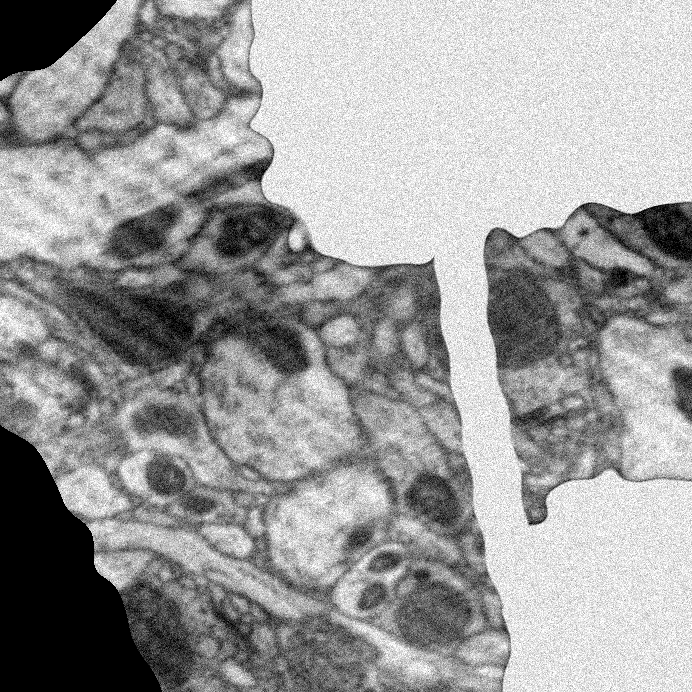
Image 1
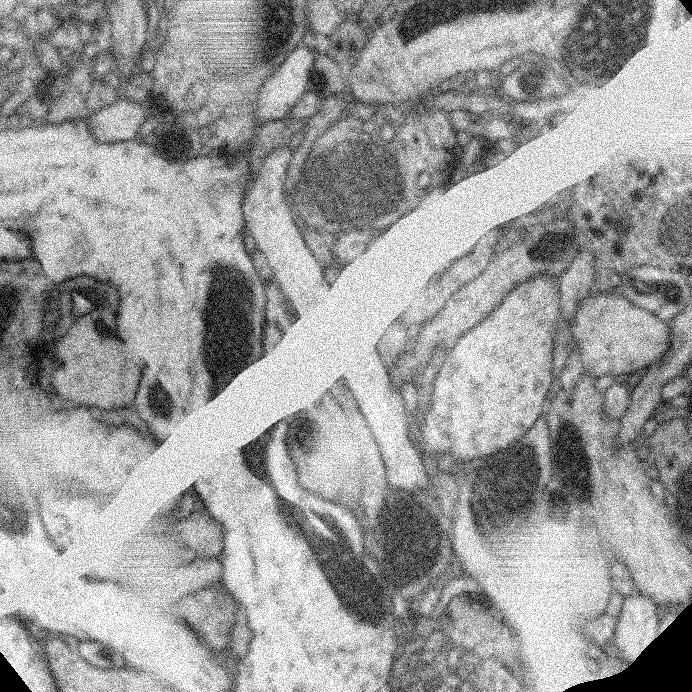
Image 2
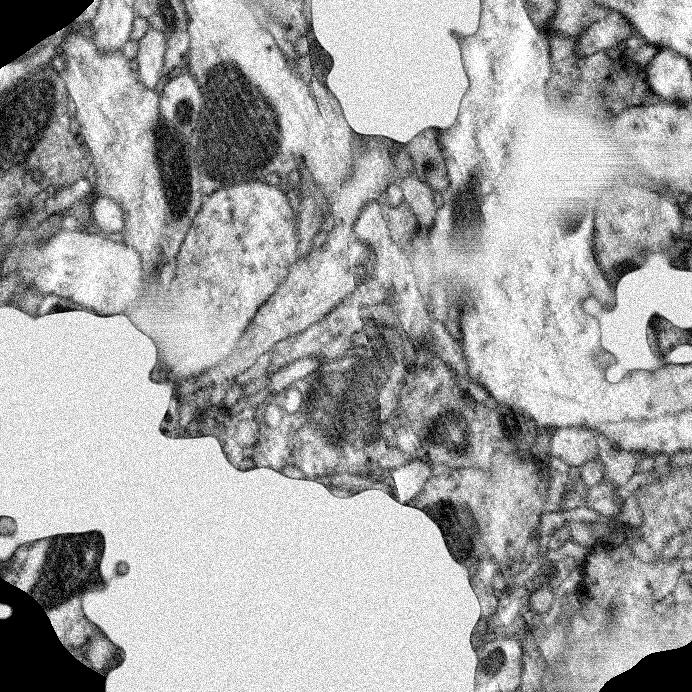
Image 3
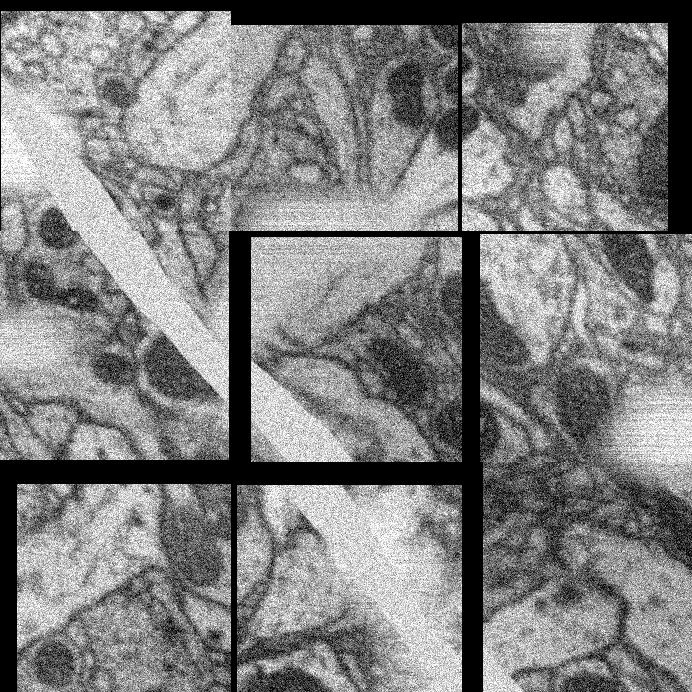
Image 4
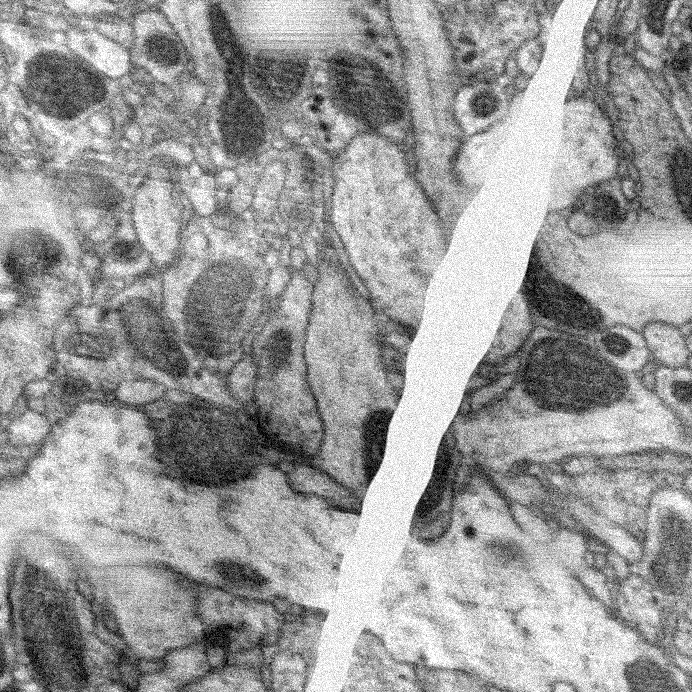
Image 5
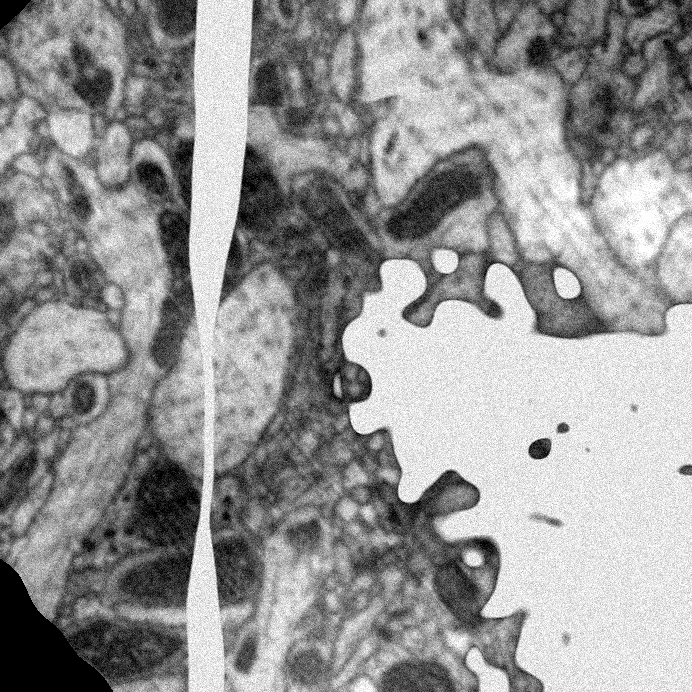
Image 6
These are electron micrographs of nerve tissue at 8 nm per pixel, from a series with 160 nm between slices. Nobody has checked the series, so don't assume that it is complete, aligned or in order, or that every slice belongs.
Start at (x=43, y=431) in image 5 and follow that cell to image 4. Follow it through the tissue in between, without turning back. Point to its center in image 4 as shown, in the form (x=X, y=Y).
(x=51, y=422)

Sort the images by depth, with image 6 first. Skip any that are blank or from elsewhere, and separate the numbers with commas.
6, 5, 3, 2, 1, 4

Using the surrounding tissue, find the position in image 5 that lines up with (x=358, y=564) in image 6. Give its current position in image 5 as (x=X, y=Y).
(x=191, y=152)

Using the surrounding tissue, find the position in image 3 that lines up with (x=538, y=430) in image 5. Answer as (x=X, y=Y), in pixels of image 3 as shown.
(x=293, y=120)

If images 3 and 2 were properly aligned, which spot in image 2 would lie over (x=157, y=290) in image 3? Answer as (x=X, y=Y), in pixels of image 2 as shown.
(x=579, y=330)

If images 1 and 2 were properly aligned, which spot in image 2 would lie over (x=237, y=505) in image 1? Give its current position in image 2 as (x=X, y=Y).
(x=571, y=411)

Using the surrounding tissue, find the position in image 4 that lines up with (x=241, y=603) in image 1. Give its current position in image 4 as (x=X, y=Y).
(x=575, y=122)

